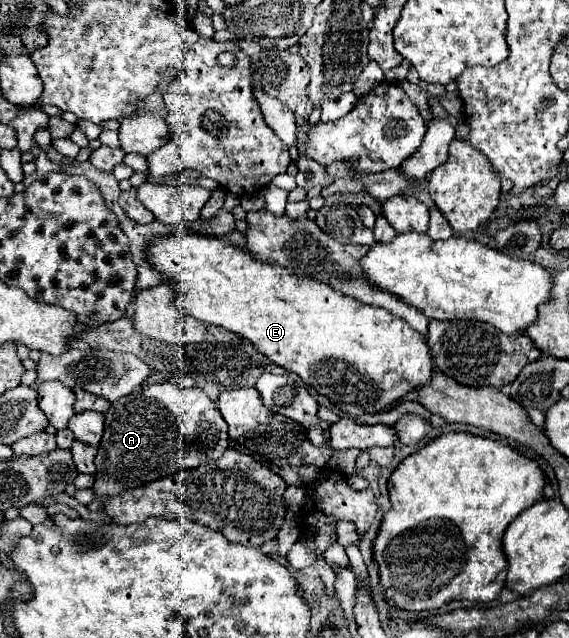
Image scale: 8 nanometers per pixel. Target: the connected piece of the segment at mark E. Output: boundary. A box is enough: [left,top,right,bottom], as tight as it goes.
[147,229,433,417]

